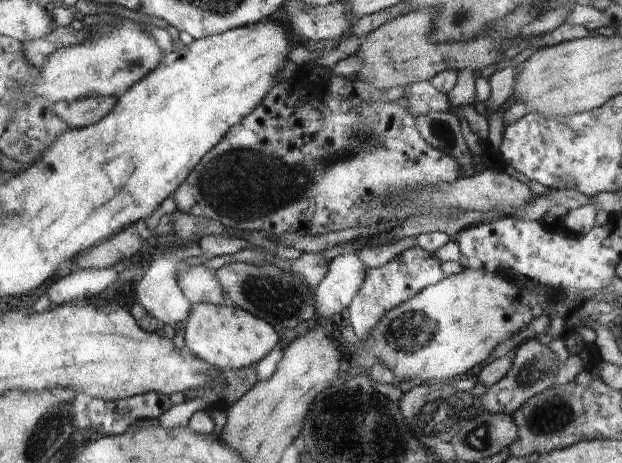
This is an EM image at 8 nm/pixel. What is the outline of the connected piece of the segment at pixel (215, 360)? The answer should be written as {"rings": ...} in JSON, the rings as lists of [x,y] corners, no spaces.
{"rings":[[[210,303],[192,306],[185,338],[191,355],[207,362],[211,368],[219,372],[256,366],[279,342],[279,334],[261,317],[255,317],[237,306]]]}

